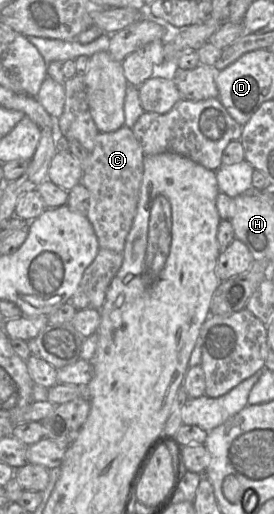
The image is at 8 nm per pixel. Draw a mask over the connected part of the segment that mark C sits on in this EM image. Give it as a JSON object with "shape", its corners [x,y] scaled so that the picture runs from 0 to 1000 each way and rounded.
{"shape":[[[449,245],[416,257],[361,259],[347,270],[339,292],[325,296],[321,307],[303,317],[296,356],[328,379],[314,422],[339,440],[365,484],[391,484],[420,492],[445,492],[453,486],[456,469],[500,411],[526,333],[526,305],[522,290],[482,251]]]}

